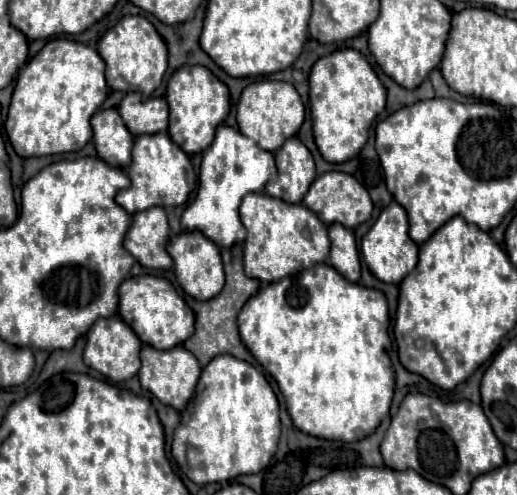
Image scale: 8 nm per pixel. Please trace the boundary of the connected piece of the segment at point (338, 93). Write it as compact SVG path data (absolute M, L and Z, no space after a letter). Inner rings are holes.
M341 48L321 56L309 74L309 112L315 142L327 162L345 162L359 154L369 136L369 126L385 108L387 90L365 56L353 48Z

